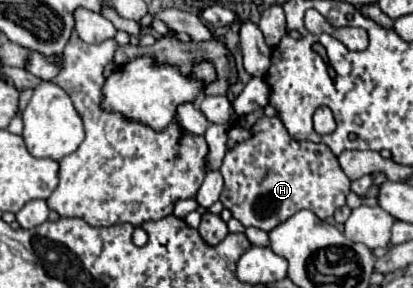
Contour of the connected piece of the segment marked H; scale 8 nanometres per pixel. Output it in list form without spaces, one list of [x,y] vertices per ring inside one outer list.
[[[262,116],[250,126],[250,138],[230,148],[220,166],[224,192],[220,202],[244,226],[270,232],[302,208],[312,210],[320,220],[332,218],[334,210],[346,204],[350,178],[342,172],[338,158],[324,144],[292,140],[278,118]]]

